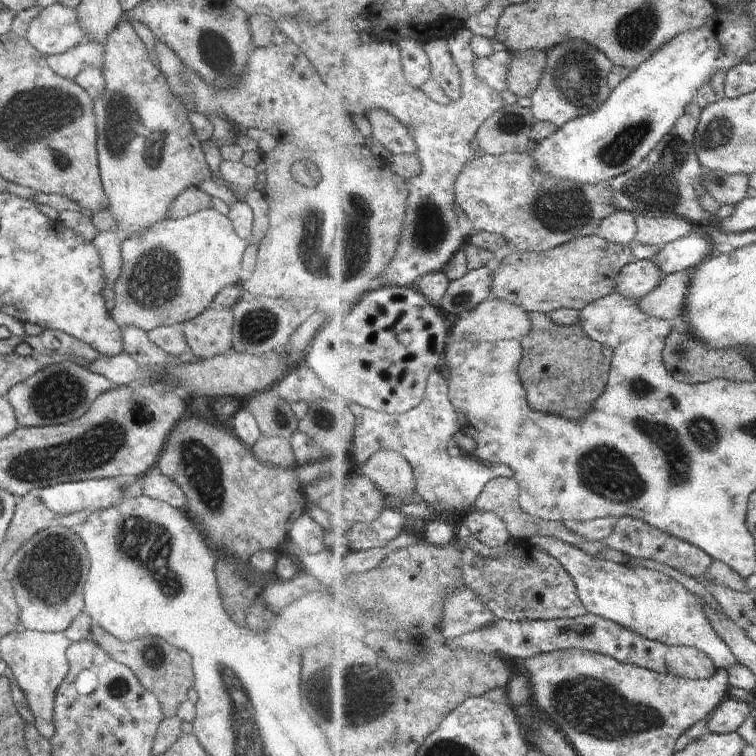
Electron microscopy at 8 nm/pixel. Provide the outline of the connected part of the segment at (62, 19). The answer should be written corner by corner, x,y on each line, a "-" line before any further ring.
59,2
46,7
33,18
27,29
27,41
46,56
65,53
84,41
75,9

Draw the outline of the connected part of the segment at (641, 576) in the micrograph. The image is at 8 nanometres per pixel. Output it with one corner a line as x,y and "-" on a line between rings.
540,535
532,541
538,548
554,555
570,571
577,582
580,598
590,613
620,623
653,641
699,648
714,660
718,670
731,669
739,663
731,646
719,635
705,613
708,604
678,580
647,567
594,558
579,546
557,538

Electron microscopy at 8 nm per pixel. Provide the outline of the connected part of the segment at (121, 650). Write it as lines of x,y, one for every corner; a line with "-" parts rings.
97,623
91,624
93,641
100,645
116,662
126,664
138,677
140,684
151,692
161,704
165,718
177,716
177,710
185,700
188,700
188,690
194,686
192,657
181,648
171,645
160,637
142,637
130,642
108,634

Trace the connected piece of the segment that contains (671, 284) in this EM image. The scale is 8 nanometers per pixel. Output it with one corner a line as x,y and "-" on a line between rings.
682,271
664,277
663,284
642,300
639,305
651,315
661,319
685,318
689,293
691,292
691,272

